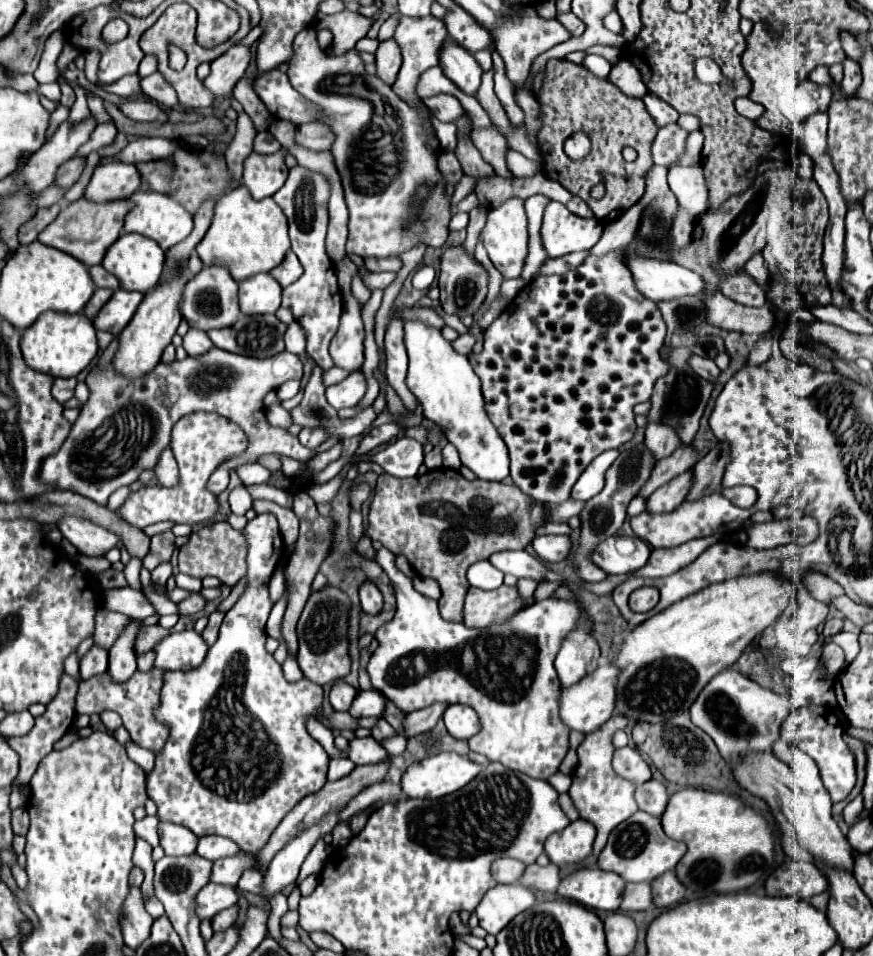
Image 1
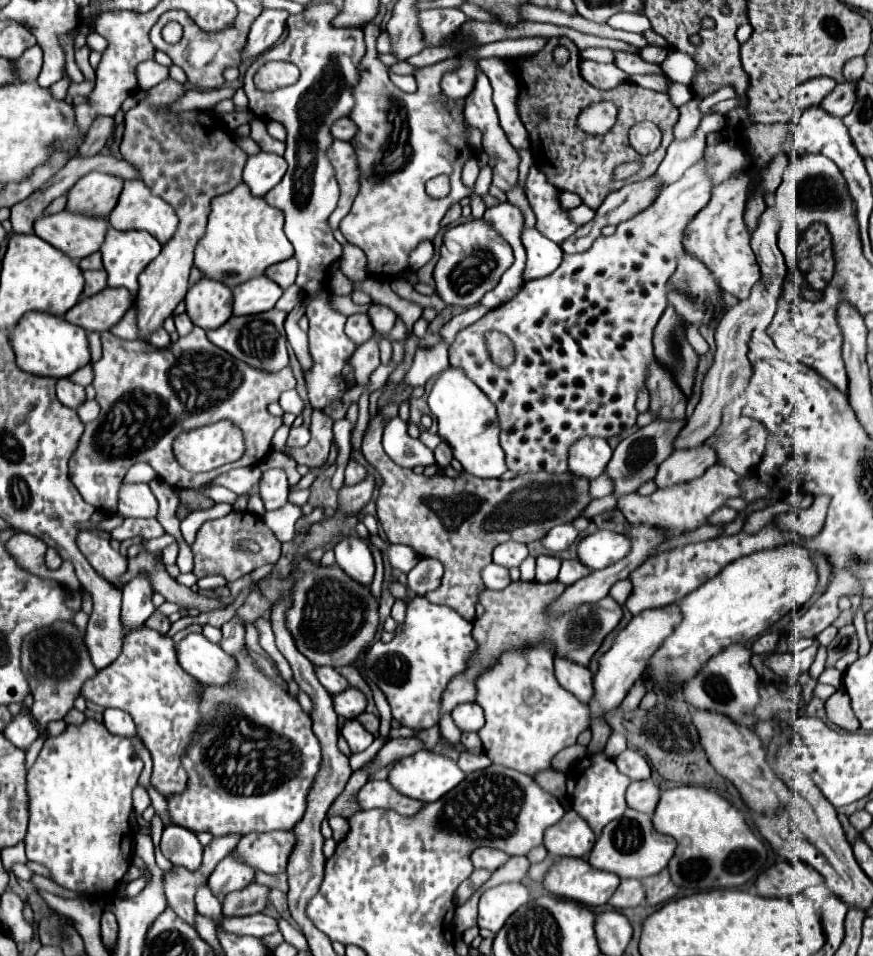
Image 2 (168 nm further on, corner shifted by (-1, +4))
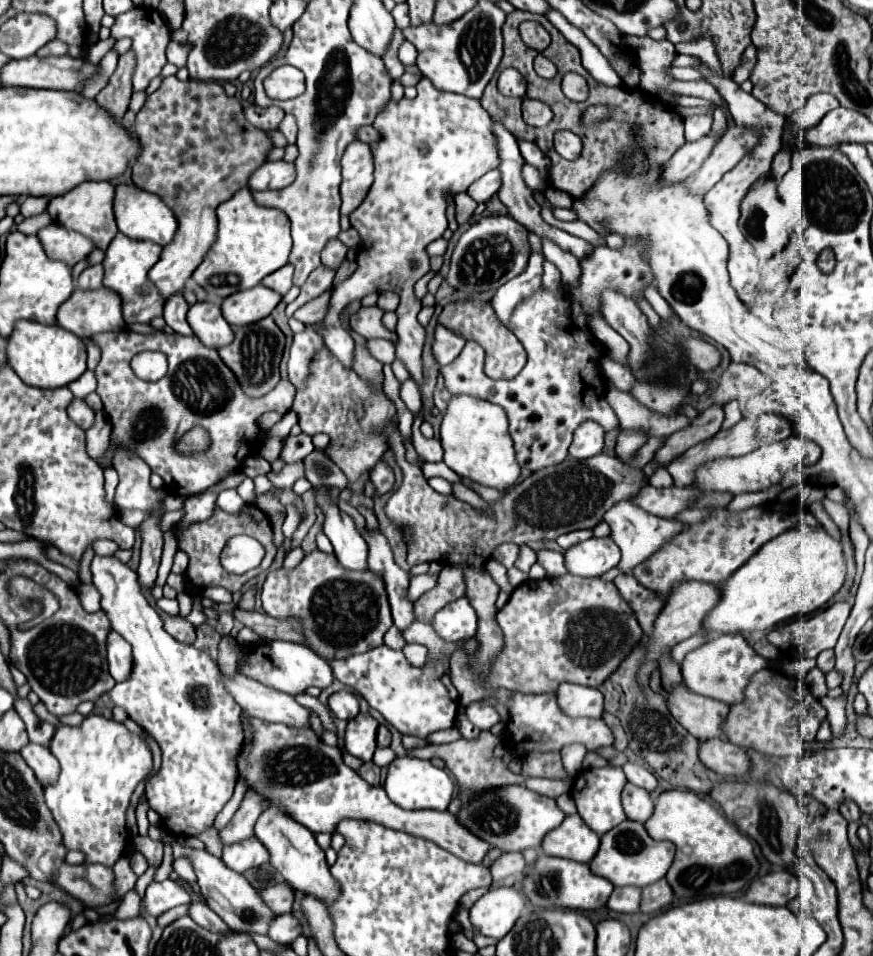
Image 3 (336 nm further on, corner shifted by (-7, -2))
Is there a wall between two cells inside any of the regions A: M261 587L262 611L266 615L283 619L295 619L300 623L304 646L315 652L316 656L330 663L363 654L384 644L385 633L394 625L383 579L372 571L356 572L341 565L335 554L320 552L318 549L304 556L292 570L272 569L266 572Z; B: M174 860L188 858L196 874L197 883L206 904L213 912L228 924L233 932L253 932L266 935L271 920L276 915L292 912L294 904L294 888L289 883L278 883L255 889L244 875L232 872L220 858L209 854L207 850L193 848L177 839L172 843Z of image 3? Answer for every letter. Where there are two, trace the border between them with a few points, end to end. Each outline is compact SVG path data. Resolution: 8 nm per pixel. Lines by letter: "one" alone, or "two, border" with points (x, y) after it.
A: one
B: two, border (257, 889), (256, 892), (260, 899), (275, 915)

